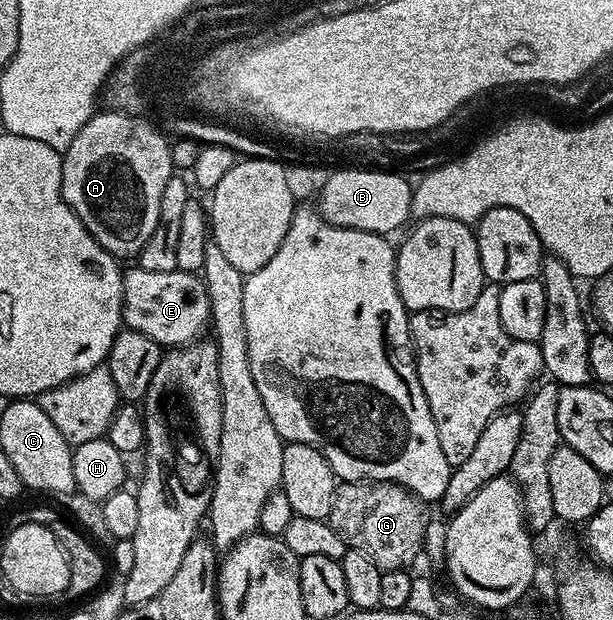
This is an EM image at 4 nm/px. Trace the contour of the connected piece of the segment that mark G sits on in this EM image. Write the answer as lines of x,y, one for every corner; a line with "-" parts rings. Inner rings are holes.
340,481
334,491
334,507
330,507
327,523
348,549
362,551
381,572
408,569
423,550
425,529
430,520
430,514
424,509
427,509
425,502
394,481

